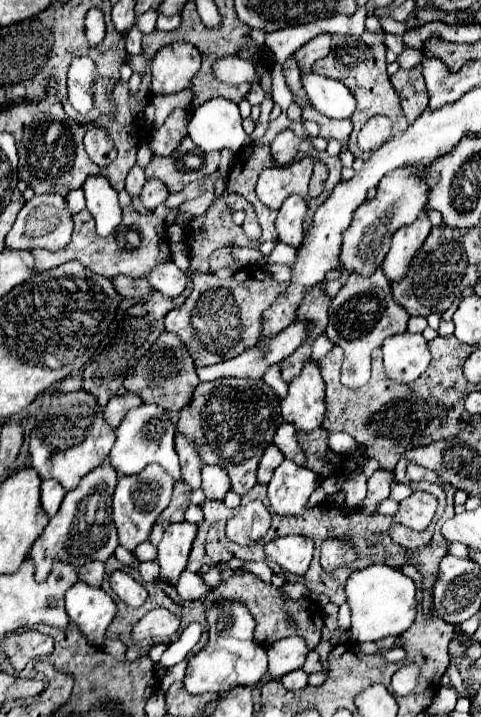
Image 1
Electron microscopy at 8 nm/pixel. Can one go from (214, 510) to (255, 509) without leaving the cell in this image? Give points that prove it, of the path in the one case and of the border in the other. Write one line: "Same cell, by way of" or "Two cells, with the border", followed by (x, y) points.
Two cells, with the border (236, 509), (237, 513), (235, 513), (235, 516), (227, 521), (227, 539), (230, 542), (236, 543), (240, 546), (253, 546), (254, 544), (263, 541)

